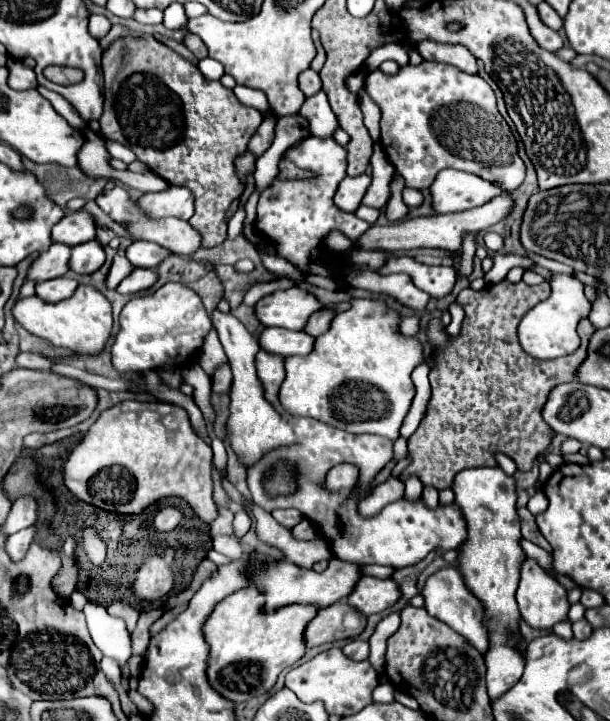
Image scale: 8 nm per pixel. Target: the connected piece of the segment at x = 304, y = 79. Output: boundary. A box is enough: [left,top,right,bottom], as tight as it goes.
[299,69,321,97]

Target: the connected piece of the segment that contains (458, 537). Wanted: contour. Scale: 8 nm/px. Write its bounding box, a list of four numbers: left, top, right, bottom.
[247,349,465,567]

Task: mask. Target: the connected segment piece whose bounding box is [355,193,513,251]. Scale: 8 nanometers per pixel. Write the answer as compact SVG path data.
M507 193L495 197L493 201L477 207L477 209L469 209L469 211L461 211L461 213L447 213L447 215L435 215L435 217L419 217L419 219L409 219L403 223L391 223L385 227L379 225L371 225L363 235L361 241L355 241L357 249L363 251L375 251L375 249L417 249L417 247L437 247L437 249L447 249L447 251L457 251L461 249L461 237L465 231L471 233L479 233L481 229L491 227L493 223L501 221L503 217L507 217L513 209L513 201L509 199Z

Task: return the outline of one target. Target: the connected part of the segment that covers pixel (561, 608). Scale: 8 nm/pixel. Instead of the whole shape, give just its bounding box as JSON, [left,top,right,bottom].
[515,557,567,629]

